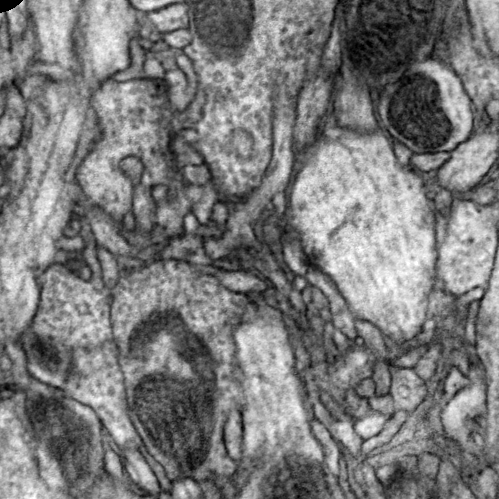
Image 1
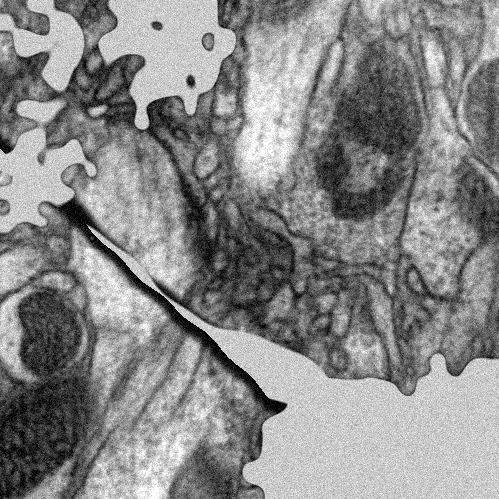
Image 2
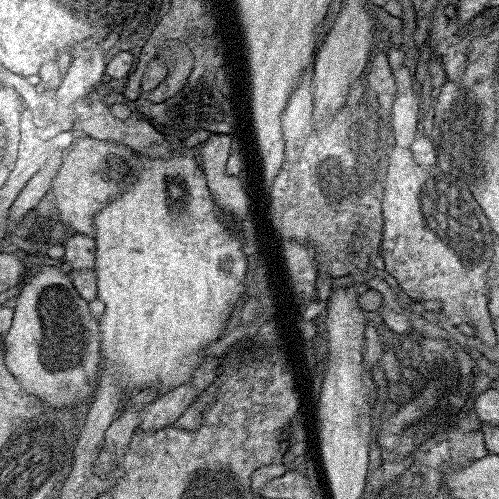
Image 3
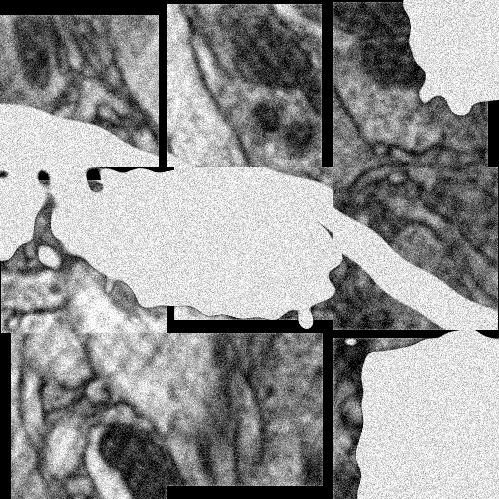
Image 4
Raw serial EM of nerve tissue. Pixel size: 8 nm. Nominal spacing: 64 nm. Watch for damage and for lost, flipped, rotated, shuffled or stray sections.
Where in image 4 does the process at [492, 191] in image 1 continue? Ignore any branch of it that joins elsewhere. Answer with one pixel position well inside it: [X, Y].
[55, 395]

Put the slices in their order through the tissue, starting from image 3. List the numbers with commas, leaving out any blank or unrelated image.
3, 4, 2, 1

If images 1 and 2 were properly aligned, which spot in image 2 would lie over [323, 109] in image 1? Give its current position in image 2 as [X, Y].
[146, 354]

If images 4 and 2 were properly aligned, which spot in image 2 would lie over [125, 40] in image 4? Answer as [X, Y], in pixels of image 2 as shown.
[273, 5]

